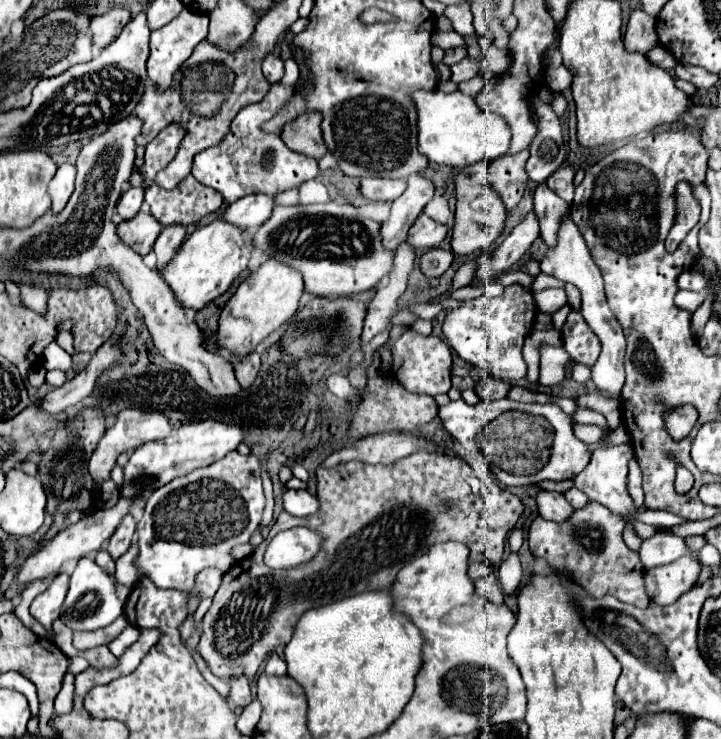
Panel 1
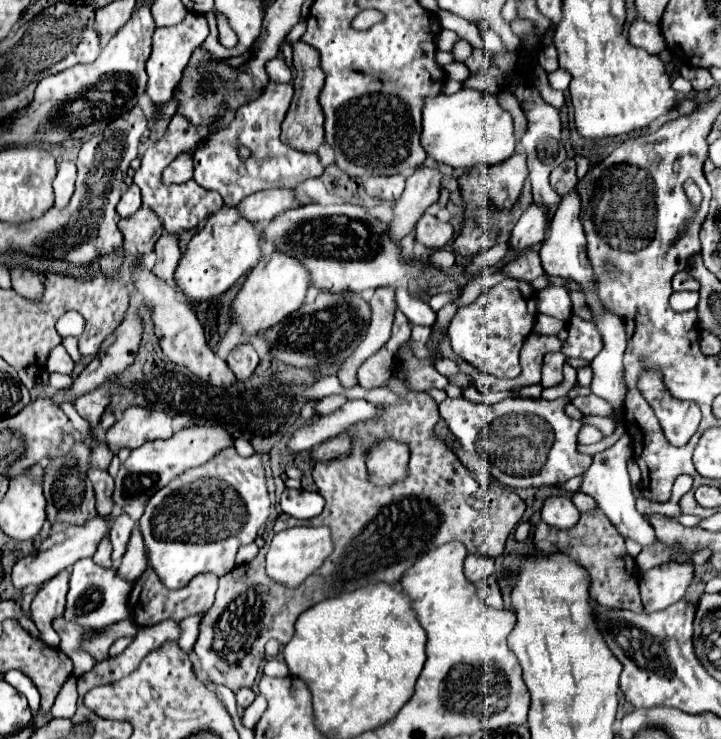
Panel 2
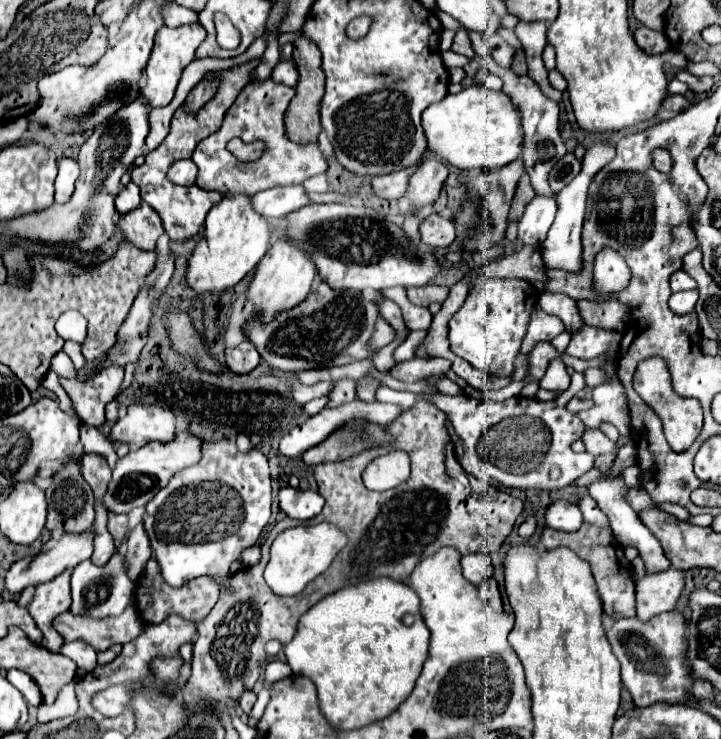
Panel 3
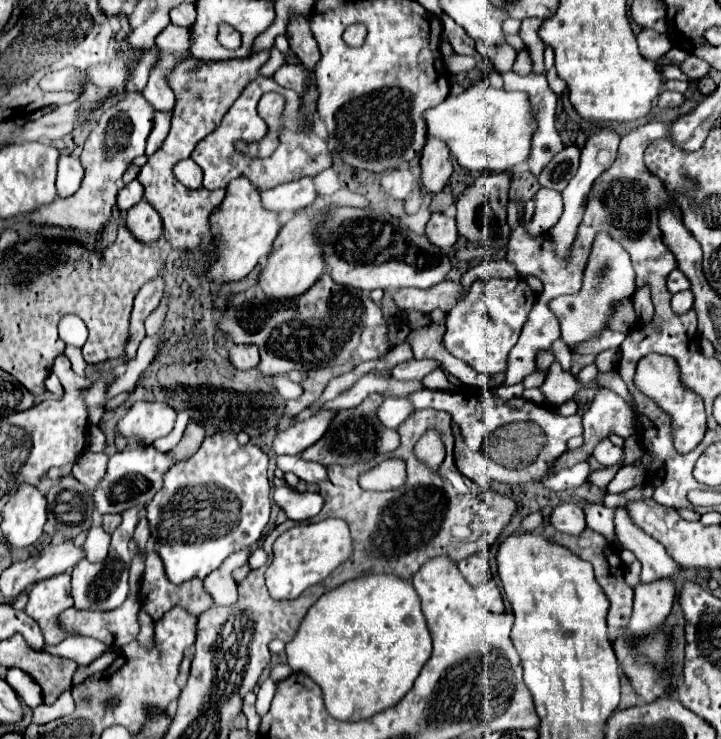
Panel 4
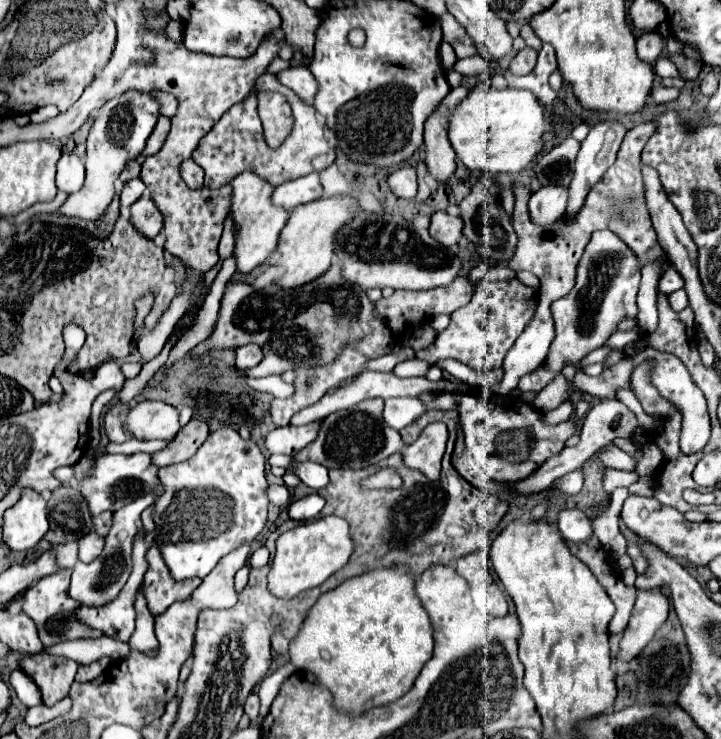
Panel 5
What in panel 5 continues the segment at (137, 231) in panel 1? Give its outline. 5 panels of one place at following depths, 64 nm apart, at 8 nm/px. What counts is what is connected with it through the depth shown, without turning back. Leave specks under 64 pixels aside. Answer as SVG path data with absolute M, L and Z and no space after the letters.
M144 194L138 202L132 204L130 208L130 222L132 226L146 236L148 240L154 240L156 234L162 230L162 214L156 208L156 204L152 202L152 198L148 194Z

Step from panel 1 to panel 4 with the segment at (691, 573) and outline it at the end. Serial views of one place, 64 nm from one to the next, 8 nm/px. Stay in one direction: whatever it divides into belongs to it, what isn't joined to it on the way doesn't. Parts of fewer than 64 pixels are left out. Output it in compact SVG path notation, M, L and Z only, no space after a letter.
M664 578L664 580L654 580L654 582L640 582L636 588L634 588L634 614L632 614L632 620L628 624L628 630L634 634L634 636L642 636L642 634L648 634L654 626L662 624L666 620L666 616L670 614L672 606L674 606L674 600L676 600L676 584L672 578Z

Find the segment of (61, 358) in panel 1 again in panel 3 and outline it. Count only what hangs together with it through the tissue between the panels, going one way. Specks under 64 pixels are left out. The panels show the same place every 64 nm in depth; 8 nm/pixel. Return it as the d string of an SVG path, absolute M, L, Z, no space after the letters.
M62 350L56 352L56 356L52 358L50 370L54 370L58 376L64 376L64 378L76 378L74 364L72 364L72 360L70 360Z

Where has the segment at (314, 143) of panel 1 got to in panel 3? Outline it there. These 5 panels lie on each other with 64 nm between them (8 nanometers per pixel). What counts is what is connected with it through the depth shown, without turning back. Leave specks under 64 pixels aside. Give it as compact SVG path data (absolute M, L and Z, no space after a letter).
M304 36L294 42L294 62L300 72L300 80L296 84L296 96L292 98L288 112L284 116L286 122L286 136L296 142L296 144L308 144L308 142L318 142L318 134L322 130L320 126L320 100L324 94L324 70L322 66L322 56L320 50L314 42L306 40Z

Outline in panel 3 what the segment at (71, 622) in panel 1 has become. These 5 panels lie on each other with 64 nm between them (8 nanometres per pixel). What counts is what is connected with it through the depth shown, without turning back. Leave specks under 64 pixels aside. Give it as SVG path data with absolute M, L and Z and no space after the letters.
M116 552L106 566L96 566L92 562L90 564L80 562L72 572L72 606L70 606L70 612L76 616L88 616L88 618L120 616L120 612L124 612L124 608L130 604L132 594L134 594L134 584L126 576L122 552Z

